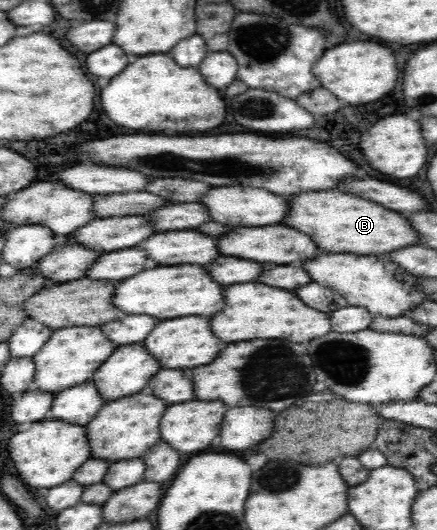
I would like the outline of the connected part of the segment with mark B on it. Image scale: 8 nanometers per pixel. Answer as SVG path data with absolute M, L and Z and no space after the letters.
M337 189L299 192L289 196L289 203L291 209L281 223L311 236L323 253L384 256L399 248L420 245L419 235L407 218L350 192Z

